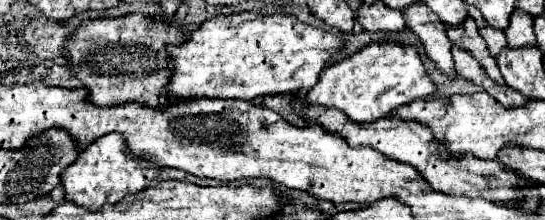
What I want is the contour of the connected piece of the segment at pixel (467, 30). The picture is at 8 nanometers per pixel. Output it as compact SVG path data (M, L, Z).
M467 16L467 20L463 20L463 24L459 24L459 28L451 28L447 26L447 36L453 44L457 46L463 46L467 52L471 52L479 62L481 66L487 70L487 74L497 82L497 84L505 84L499 68L497 68L497 62L495 58L489 54L487 50L487 44L485 40L479 36L477 32L477 24L471 16Z

